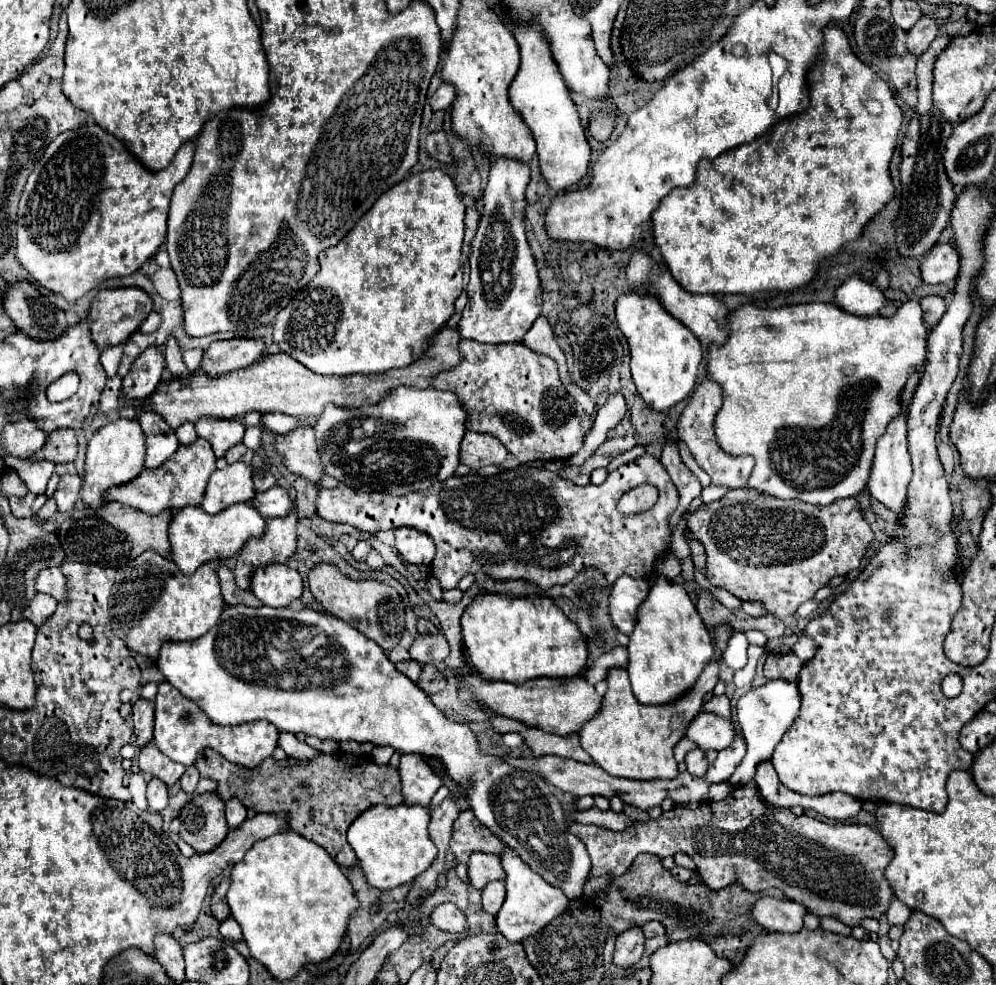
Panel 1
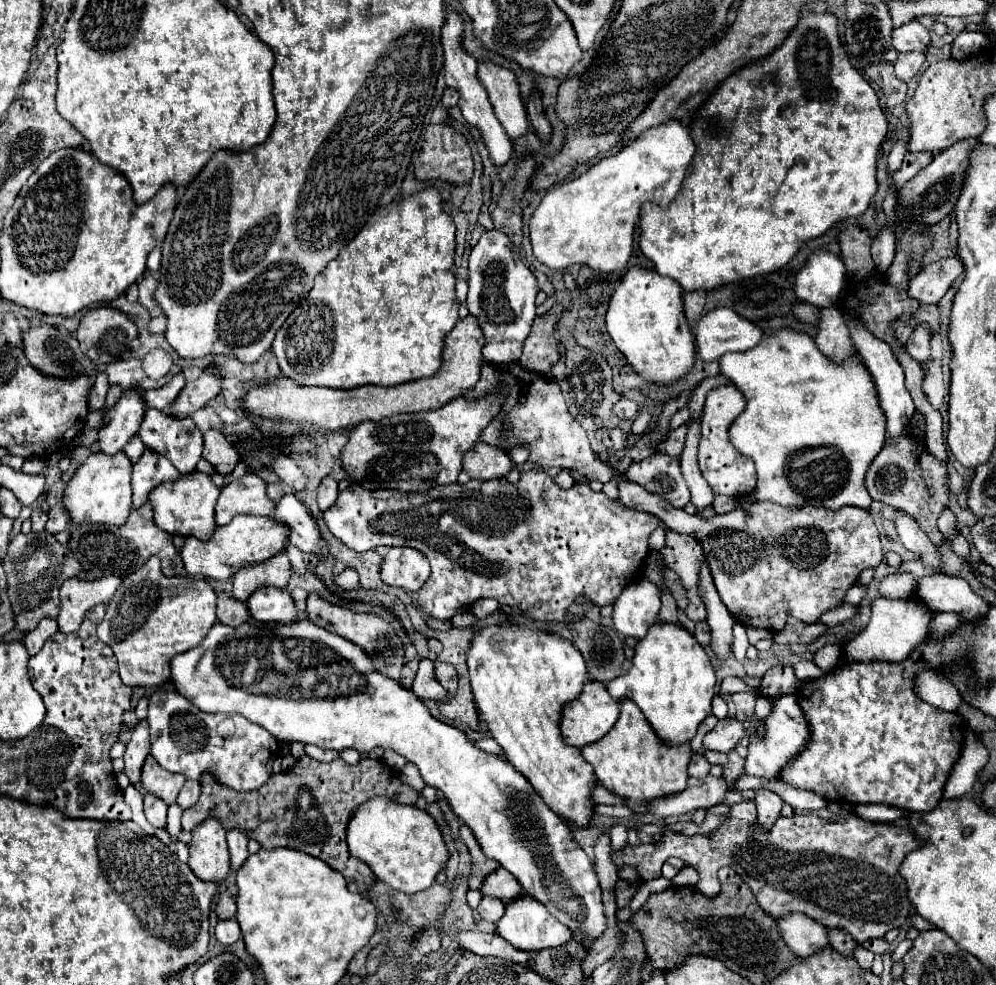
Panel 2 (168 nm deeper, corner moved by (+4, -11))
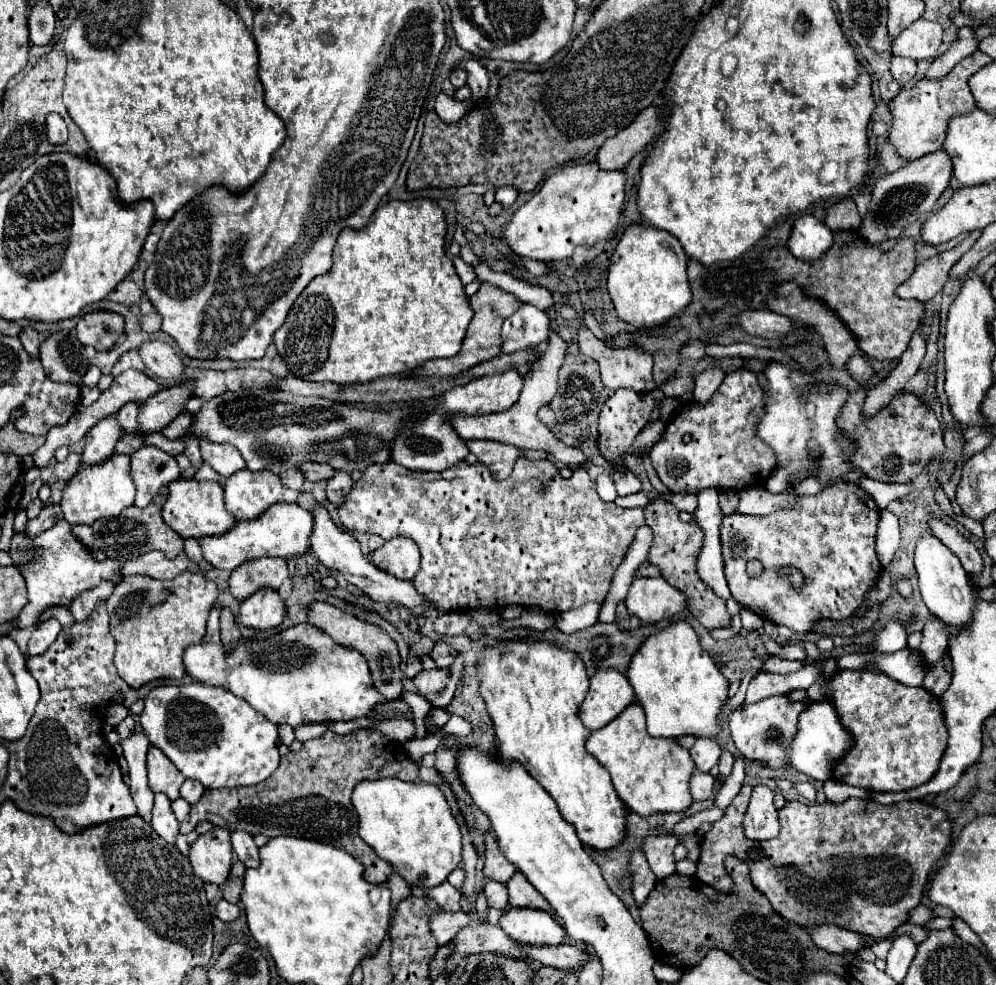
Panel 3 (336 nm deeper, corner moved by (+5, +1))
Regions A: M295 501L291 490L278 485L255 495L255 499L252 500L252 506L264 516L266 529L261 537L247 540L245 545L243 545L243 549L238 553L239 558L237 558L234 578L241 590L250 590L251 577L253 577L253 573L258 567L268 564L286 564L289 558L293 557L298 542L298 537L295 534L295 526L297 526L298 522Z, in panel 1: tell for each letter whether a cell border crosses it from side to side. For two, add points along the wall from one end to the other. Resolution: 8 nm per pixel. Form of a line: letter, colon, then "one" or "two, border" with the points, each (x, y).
A: two, border (294, 510), (285, 516), (270, 517), (265, 520)

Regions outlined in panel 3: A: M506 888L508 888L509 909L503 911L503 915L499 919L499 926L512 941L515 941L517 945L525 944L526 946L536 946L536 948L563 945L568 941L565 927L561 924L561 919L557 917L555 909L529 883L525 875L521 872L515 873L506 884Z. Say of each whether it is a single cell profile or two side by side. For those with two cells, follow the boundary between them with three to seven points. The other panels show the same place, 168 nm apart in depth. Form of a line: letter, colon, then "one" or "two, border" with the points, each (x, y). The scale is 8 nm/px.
A: two, border (509, 907), (528, 907), (546, 910), (560, 922)

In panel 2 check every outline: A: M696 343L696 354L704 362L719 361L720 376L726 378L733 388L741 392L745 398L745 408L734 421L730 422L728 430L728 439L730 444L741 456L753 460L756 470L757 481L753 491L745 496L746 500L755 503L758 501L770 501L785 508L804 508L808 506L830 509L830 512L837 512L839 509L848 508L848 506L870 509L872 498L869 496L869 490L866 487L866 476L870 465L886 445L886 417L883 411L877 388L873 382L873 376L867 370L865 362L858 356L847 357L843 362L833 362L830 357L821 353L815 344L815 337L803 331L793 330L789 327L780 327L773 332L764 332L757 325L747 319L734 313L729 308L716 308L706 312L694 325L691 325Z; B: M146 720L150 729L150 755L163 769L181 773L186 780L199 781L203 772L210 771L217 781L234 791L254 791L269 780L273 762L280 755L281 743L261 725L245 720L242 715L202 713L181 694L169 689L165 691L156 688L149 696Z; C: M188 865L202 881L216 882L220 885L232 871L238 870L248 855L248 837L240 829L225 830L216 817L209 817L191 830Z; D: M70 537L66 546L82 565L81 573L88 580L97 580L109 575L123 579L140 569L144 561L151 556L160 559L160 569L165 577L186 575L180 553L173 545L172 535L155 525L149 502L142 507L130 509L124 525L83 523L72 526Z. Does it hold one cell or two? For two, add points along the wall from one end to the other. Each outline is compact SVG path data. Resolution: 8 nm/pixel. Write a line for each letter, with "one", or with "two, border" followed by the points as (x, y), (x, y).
A: two, border (764, 332), (756, 343), (747, 350), (725, 352), (717, 360)
B: one
C: two, border (226, 830), (225, 840), (229, 850), (229, 867), (231, 871)
D: one

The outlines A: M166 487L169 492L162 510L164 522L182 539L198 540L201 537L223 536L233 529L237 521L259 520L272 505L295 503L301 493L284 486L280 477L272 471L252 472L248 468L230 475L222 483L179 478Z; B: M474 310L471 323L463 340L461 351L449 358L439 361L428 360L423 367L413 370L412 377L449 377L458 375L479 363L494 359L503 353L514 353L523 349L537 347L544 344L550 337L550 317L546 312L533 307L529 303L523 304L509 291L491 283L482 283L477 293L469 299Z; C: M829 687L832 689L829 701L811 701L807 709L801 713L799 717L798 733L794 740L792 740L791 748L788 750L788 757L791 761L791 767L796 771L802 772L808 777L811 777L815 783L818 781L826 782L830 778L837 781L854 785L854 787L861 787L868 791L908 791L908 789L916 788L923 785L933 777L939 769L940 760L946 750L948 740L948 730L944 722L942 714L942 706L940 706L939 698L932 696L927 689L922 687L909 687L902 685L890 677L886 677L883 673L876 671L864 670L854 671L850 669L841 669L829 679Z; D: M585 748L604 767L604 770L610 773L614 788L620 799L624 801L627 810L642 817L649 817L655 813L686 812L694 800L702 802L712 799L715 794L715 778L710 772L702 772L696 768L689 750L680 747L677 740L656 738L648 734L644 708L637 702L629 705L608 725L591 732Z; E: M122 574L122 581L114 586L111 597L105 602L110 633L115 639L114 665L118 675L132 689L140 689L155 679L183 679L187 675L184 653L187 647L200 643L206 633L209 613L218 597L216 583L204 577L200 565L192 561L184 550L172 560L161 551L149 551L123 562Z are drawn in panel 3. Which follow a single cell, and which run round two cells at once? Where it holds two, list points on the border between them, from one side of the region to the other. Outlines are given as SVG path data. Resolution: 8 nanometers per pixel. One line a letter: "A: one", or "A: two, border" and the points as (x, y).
A: two, border (222, 483), (224, 506), (237, 520)
B: two, border (523, 305), (503, 321), (500, 329), (502, 337), (501, 351)
C: two, border (828, 701), (835, 707), (840, 720), (853, 736), (851, 748), (832, 771), (833, 777)
D: two, border (696, 768), (689, 781), (690, 794), (695, 799)
E: two, border (200, 572), (184, 571), (170, 579), (160, 579), (134, 573), (123, 576)

